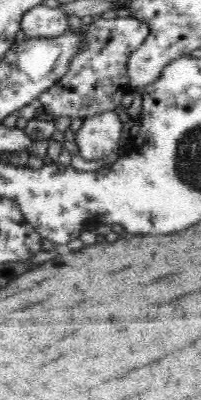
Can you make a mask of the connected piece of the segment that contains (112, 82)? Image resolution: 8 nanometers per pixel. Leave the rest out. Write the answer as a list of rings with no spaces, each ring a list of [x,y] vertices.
[[[134,16],[98,19],[85,26],[83,44],[79,51],[71,57],[70,68],[52,88],[42,92],[38,100],[44,112],[70,118],[91,117],[100,112],[114,111],[122,102],[122,96],[130,89],[127,64],[129,56],[141,47],[149,35],[150,29],[145,22]]]

